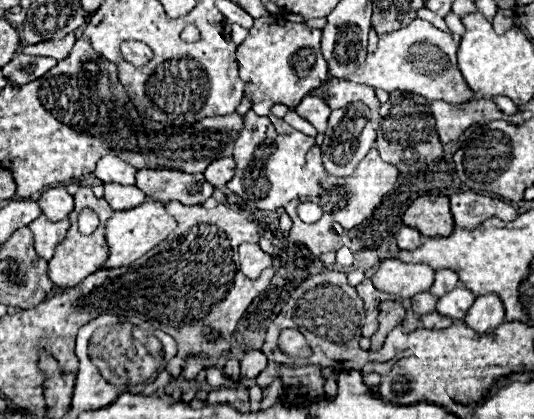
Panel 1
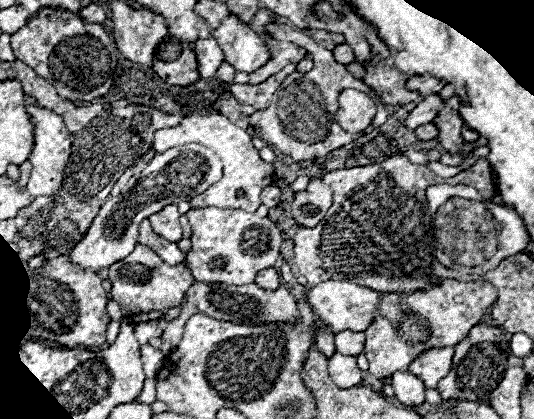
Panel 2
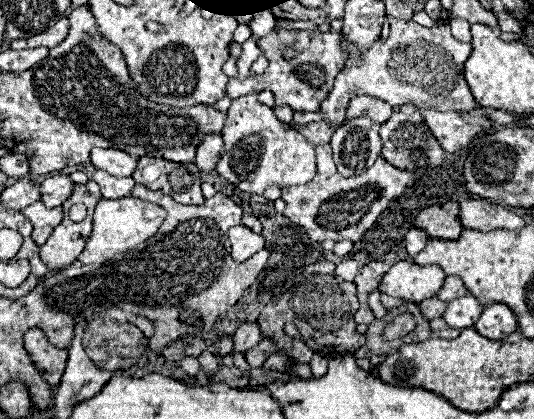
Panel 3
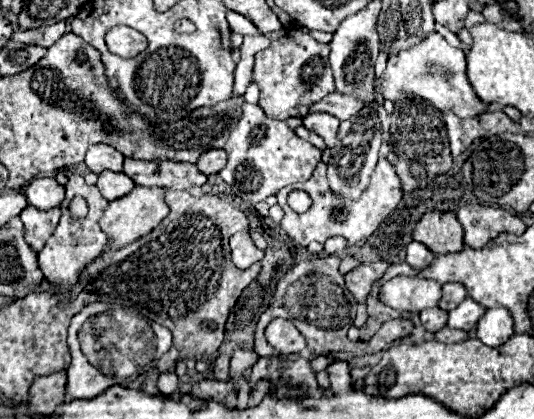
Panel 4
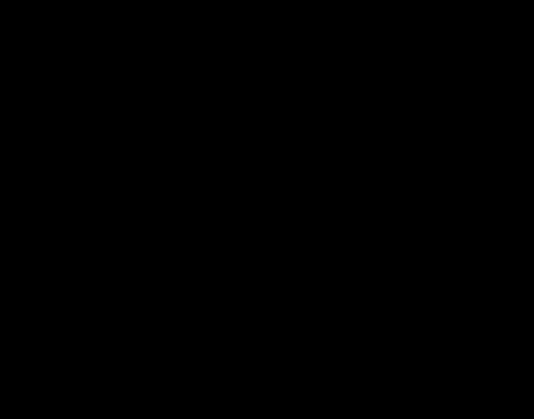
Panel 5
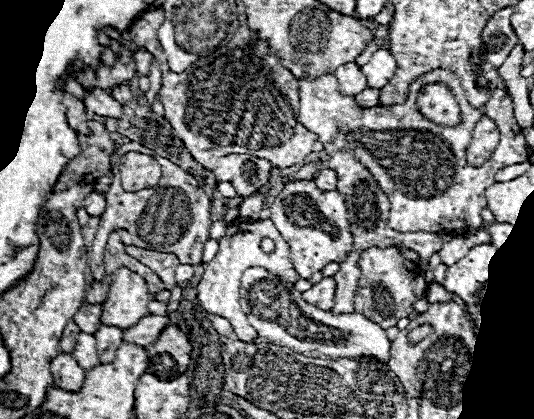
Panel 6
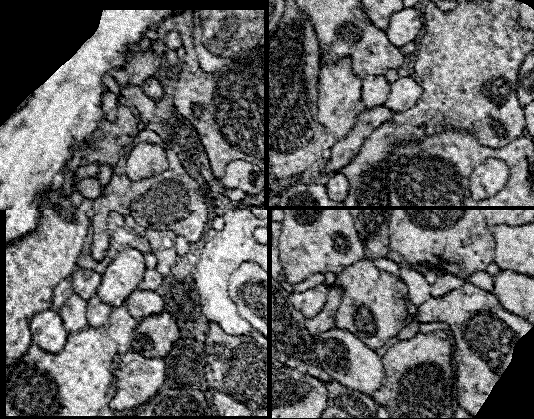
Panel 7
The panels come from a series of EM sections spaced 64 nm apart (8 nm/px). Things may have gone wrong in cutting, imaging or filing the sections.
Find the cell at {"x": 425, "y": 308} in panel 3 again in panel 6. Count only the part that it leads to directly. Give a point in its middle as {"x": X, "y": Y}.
{"x": 87, "y": 316}

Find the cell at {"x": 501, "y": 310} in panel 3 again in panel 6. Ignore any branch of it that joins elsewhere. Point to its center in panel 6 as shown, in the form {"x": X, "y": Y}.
{"x": 67, "y": 377}

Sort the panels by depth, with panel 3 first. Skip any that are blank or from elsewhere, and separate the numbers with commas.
3, 1, 4, 7, 2, 6

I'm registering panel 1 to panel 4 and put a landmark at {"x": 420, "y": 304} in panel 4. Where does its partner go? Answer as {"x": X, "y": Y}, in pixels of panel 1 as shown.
{"x": 411, "y": 293}

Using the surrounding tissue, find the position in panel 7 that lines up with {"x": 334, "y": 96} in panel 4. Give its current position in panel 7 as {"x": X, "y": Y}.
{"x": 330, "y": 326}

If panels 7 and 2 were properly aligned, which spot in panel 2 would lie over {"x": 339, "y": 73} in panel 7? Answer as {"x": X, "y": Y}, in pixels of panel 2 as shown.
{"x": 377, "y": 311}

